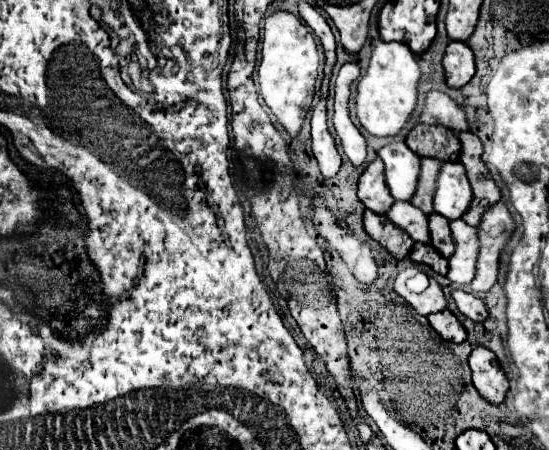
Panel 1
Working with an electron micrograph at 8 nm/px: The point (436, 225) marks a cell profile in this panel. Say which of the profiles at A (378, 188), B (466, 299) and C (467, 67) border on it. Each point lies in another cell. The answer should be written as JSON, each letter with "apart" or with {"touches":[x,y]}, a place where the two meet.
{"A":"apart","B":"apart","C":"apart"}

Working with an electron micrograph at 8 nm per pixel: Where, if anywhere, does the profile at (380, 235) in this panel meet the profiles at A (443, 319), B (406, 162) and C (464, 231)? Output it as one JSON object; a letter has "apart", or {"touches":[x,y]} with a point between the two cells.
{"A":"apart","B":"apart","C":"apart"}

